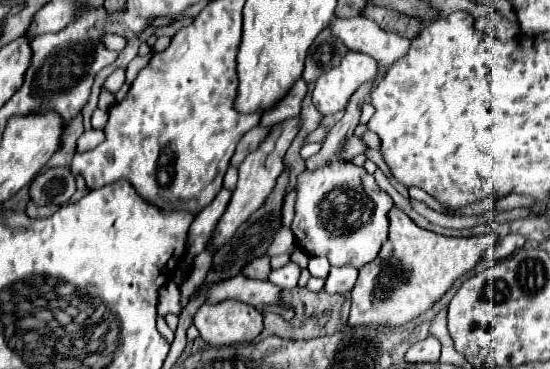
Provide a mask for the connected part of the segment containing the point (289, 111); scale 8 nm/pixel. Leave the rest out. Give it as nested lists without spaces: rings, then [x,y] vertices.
[[[298,79],[296,85],[290,89],[290,95],[286,95],[284,101],[280,101],[276,109],[270,109],[268,113],[264,113],[260,125],[274,125],[274,123],[298,117],[300,111],[302,111],[302,101],[304,101],[306,93],[308,93],[306,81]]]

